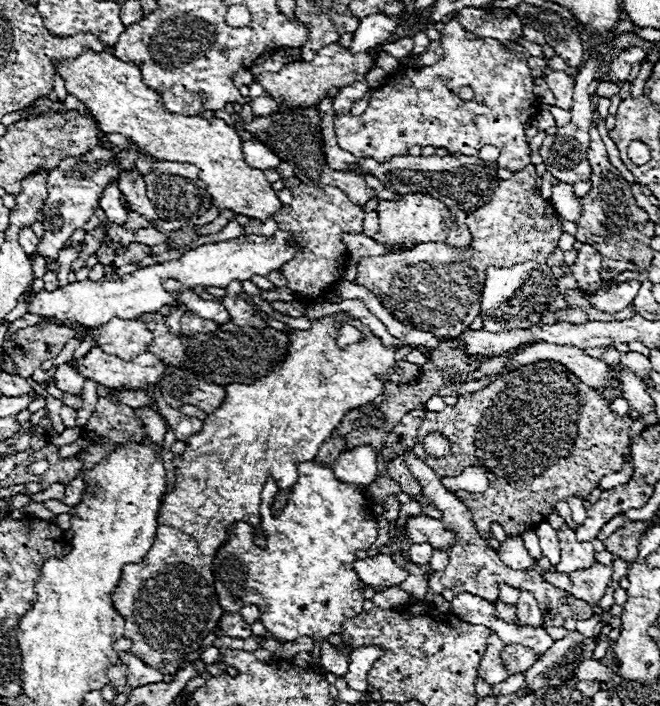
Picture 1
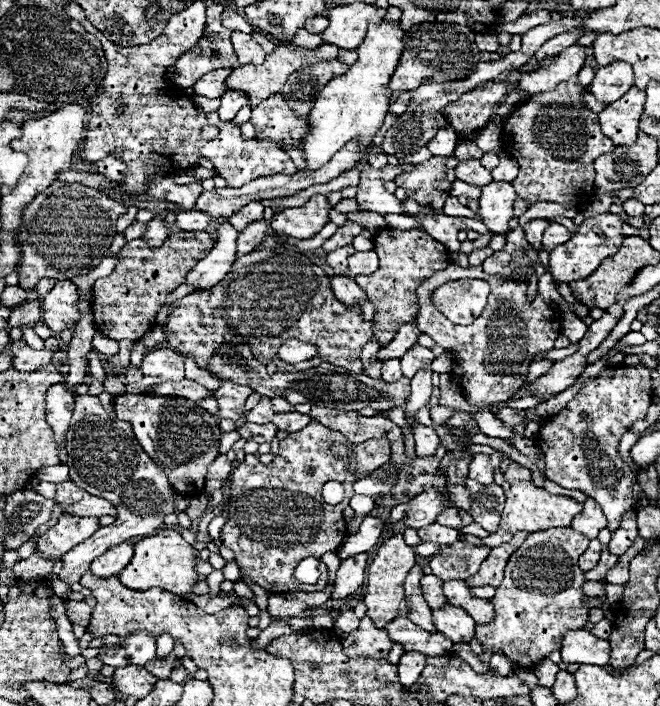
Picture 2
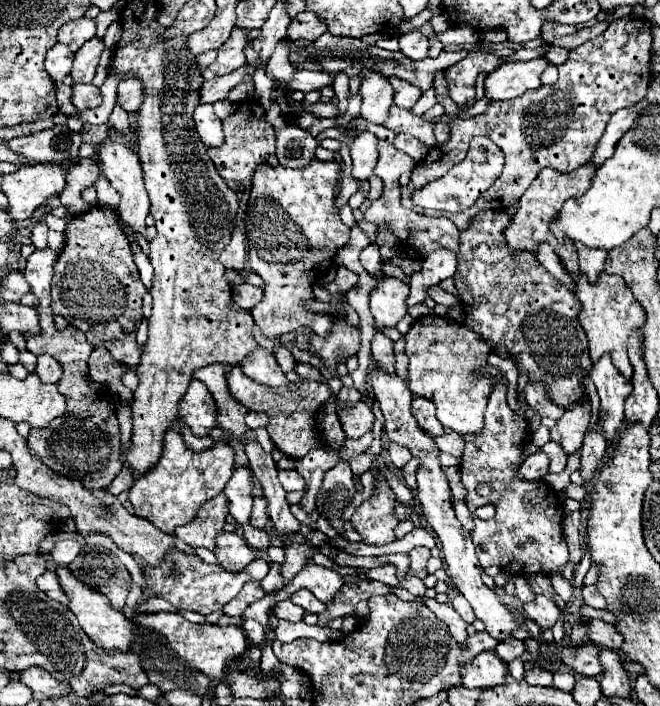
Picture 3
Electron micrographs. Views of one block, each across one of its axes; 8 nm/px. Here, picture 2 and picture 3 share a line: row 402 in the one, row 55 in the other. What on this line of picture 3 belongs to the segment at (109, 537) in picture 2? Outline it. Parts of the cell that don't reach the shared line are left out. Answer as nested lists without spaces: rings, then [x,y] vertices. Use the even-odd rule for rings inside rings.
[[[94,36],[76,52],[74,64],[72,64],[72,74],[70,74],[74,82],[90,84],[94,80],[94,72],[96,72],[96,66],[100,62],[100,54],[104,48],[106,46],[104,46],[102,38]]]

